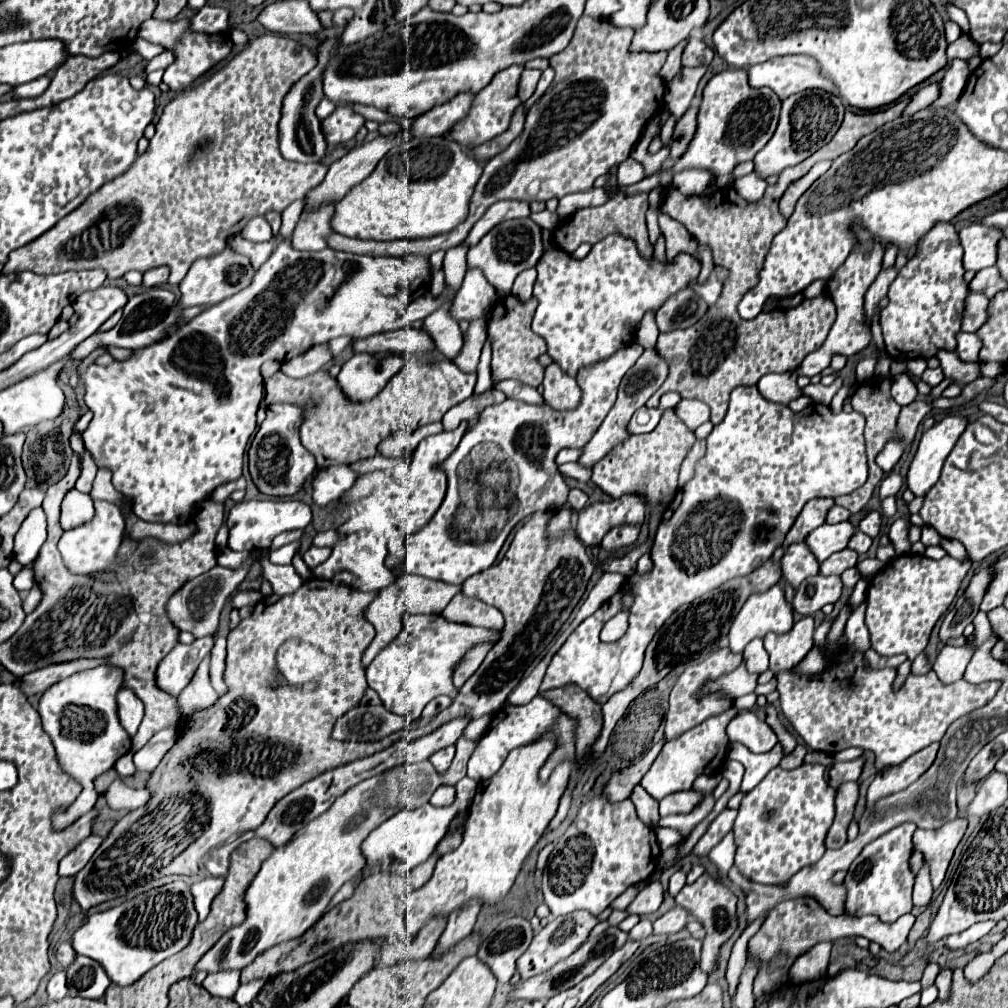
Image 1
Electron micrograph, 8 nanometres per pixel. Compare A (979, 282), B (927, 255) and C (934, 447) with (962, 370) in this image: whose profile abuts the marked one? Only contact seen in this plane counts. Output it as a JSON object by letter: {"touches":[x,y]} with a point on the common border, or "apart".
{"A":"apart","B":{"touches":[945,350]},"C":"apart"}

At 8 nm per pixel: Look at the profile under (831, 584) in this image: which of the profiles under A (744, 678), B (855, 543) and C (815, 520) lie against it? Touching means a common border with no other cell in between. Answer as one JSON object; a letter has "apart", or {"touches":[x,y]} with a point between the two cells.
{"A":"apart","B":"apart","C":"apart"}

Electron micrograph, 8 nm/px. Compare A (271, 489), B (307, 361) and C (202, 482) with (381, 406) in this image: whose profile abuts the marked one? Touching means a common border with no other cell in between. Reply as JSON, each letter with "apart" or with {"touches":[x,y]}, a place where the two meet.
{"A":{"touches":[300,426]},"B":{"touches":[302,377]},"C":{"touches":[263,393]}}

